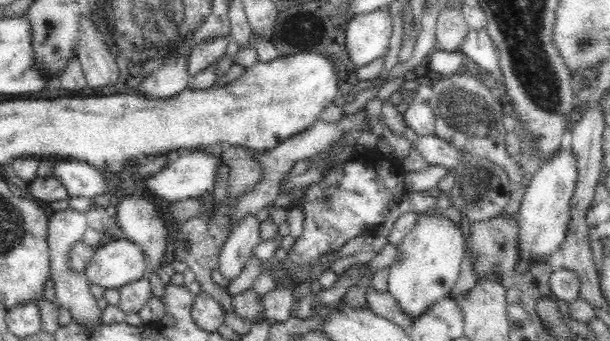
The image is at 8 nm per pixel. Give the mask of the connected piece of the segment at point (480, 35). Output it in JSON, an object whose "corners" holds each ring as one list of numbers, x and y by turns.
{"corners":[[469,28,464,42,459,47,459,51,463,52,473,60,482,70,486,72,494,72,498,67,498,57,496,56,496,45,487,30,474,30]]}

